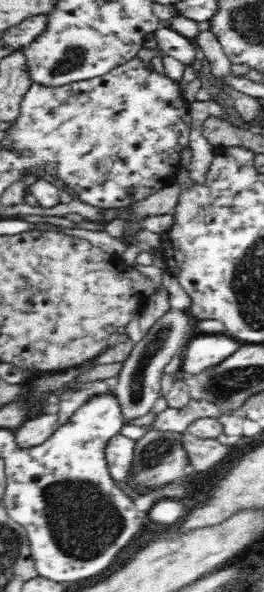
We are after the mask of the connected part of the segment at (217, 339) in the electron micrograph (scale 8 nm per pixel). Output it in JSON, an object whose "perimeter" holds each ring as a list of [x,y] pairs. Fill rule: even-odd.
{"perimeter":[[[194,334],[188,340],[181,362],[181,375],[196,377],[200,372],[222,365],[241,346],[226,334]]]}

